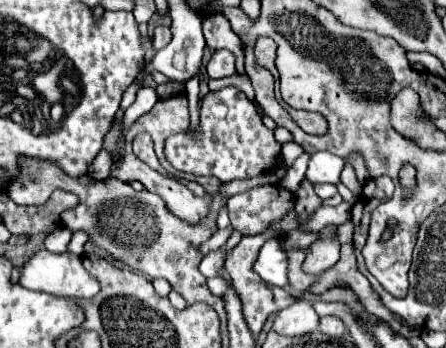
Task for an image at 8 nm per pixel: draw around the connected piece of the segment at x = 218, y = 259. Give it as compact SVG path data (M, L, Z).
M213 250L209 252L203 260L201 260L201 272L209 278L209 276L218 276L224 269L224 262L226 260L226 255L222 250Z

